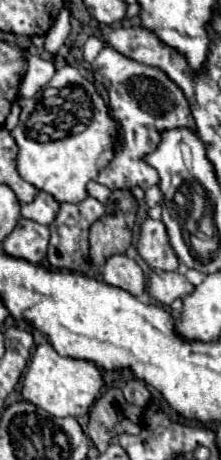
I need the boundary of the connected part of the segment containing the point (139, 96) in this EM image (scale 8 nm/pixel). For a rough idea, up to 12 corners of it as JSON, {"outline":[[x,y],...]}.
{"outline":[[105,47],[91,73],[123,135],[97,181],[147,189],[141,157],[161,129],[193,127],[181,89],[159,69]]}

